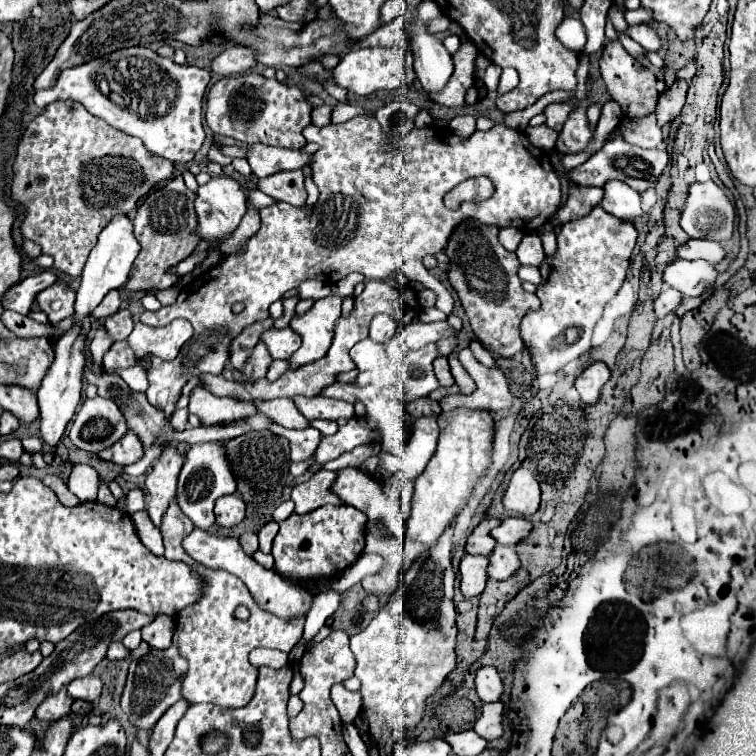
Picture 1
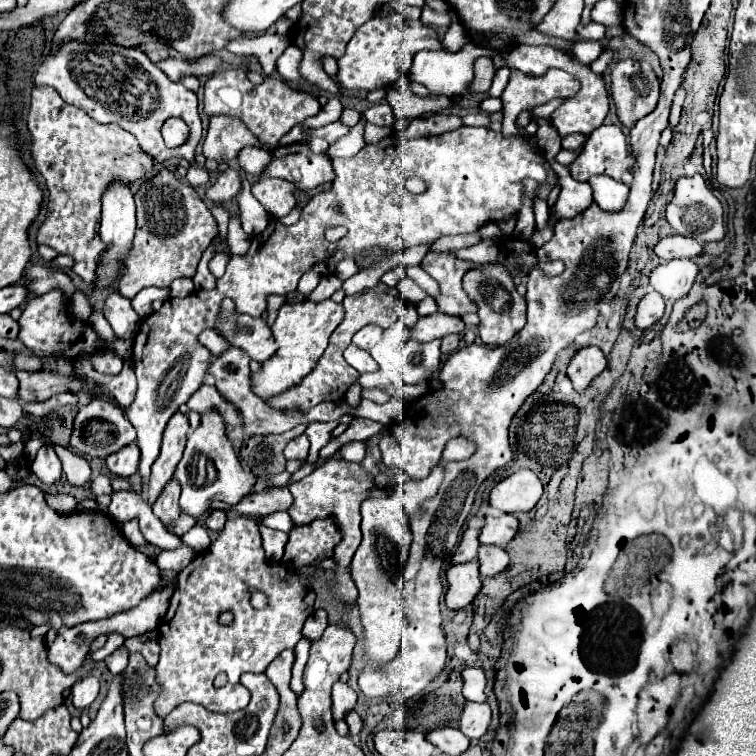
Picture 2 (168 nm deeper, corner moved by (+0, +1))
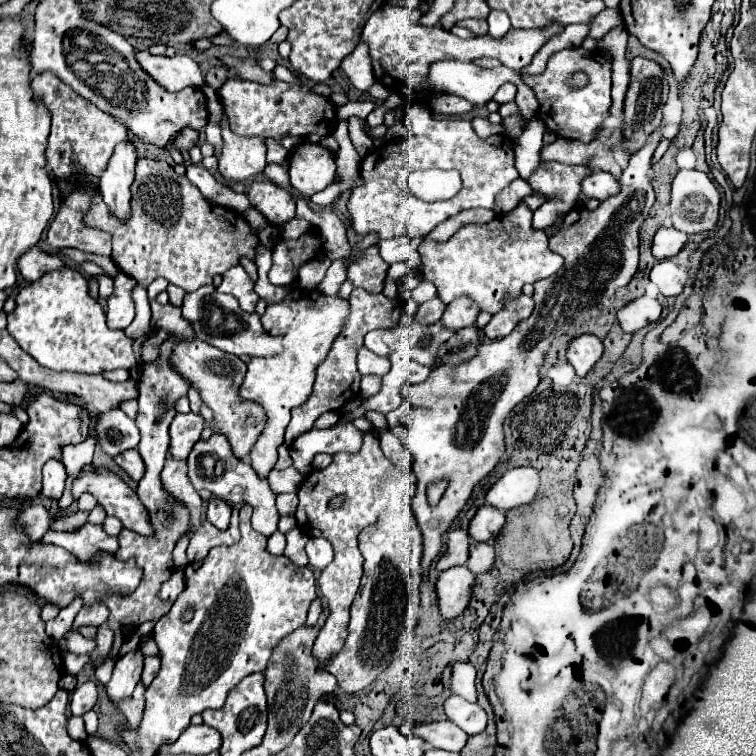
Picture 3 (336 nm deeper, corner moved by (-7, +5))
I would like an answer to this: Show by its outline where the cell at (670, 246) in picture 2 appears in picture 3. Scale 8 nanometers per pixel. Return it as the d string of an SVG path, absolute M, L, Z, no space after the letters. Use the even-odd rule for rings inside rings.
M659 228L653 238L651 252L655 258L665 260L665 258L679 254L683 250L683 246L687 244L687 240L689 240L689 236L675 230L675 228Z

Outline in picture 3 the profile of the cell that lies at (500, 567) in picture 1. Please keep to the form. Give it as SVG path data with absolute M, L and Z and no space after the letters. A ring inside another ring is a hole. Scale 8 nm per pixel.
M473 542L467 566L471 568L473 574L483 574L493 568L495 562L495 548L487 542Z

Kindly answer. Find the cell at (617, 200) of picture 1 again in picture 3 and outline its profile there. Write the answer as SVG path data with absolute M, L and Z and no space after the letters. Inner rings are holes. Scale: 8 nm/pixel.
M593 172L591 176L587 176L587 180L583 180L583 194L589 198L597 198L601 202L609 196L619 194L619 190L619 180L615 180L615 176L609 172Z

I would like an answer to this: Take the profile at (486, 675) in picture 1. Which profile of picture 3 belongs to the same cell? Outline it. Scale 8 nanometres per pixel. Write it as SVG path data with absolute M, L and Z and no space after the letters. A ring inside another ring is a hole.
M455 662L453 664L453 676L451 676L451 690L453 694L463 696L465 700L477 702L477 668L471 662Z

